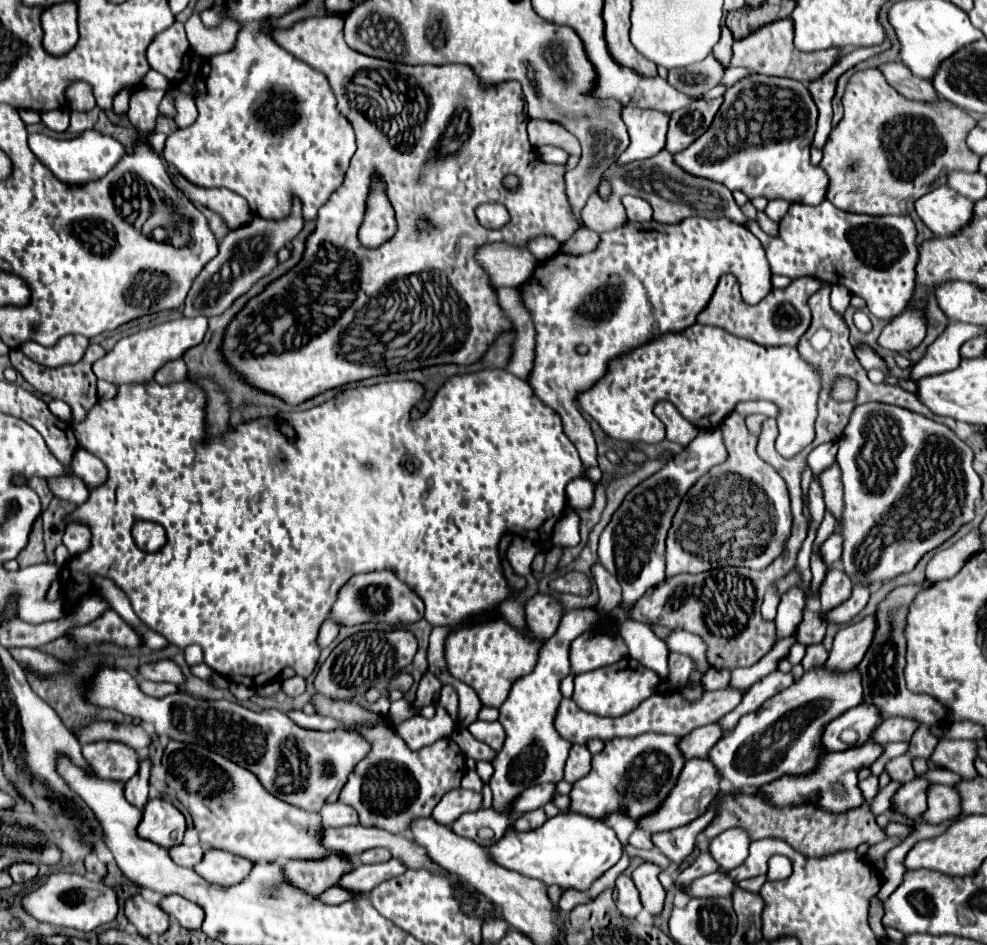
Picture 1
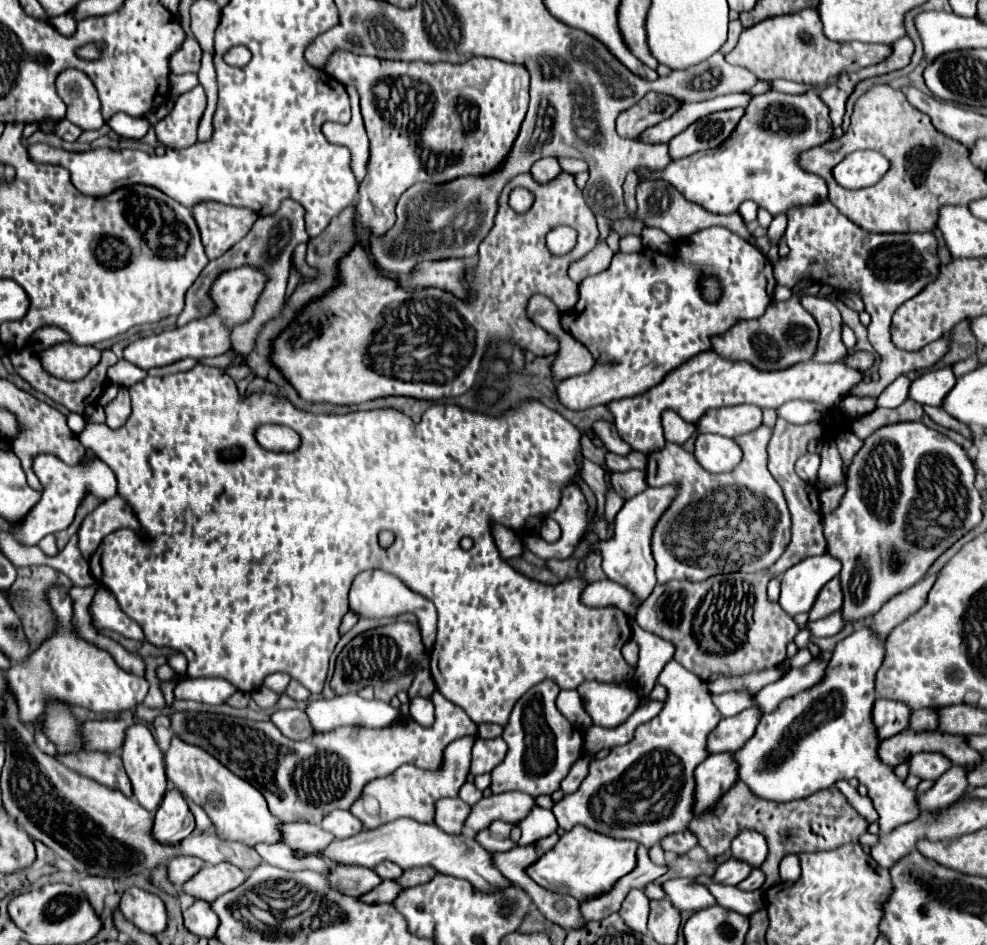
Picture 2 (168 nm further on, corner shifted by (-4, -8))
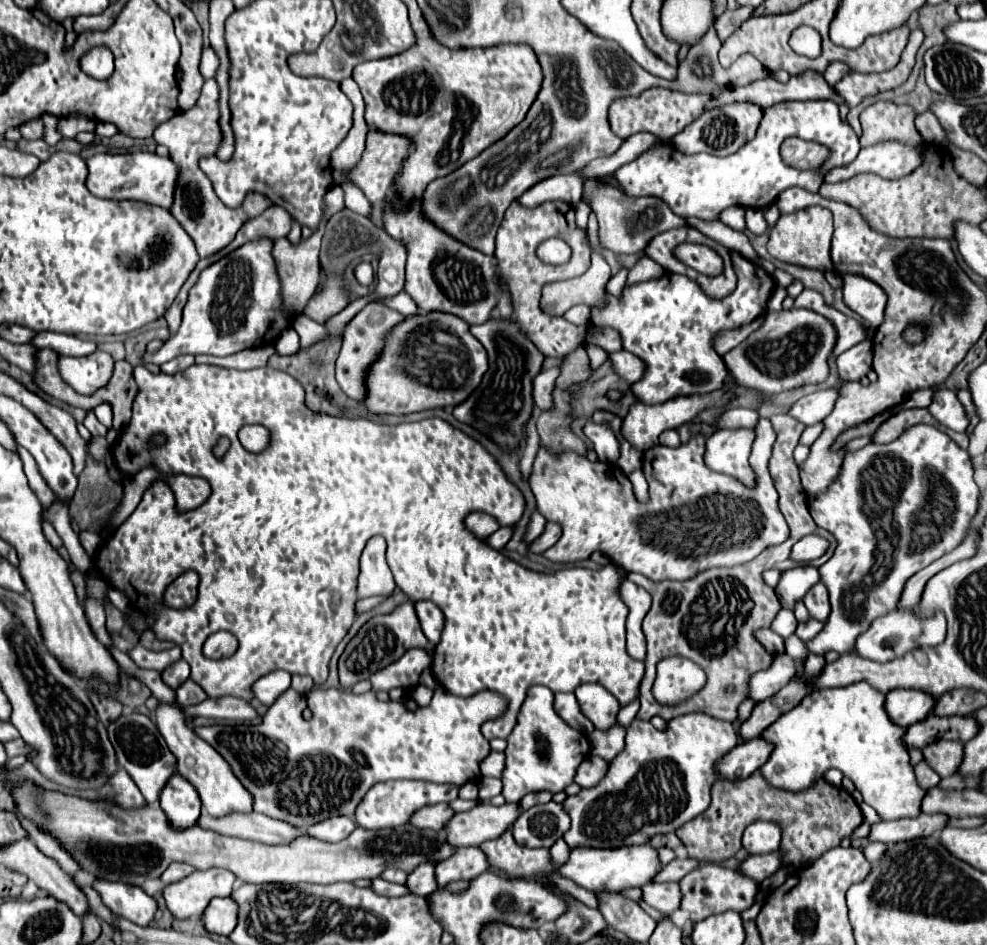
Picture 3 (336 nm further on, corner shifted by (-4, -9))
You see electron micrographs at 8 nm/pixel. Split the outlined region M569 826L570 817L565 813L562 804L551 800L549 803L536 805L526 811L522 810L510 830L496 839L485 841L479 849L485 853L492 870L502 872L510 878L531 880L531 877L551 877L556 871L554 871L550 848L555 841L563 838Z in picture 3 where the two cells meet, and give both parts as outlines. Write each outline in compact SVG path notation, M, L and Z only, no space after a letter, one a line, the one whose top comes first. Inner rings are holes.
M553 802L536 805L521 811L510 827L513 839L525 847L551 848L568 831L570 817L562 804Z
M510 830L493 840L485 841L479 847L485 853L492 870L510 878L531 880L531 877L555 875L550 848L521 846L513 839Z

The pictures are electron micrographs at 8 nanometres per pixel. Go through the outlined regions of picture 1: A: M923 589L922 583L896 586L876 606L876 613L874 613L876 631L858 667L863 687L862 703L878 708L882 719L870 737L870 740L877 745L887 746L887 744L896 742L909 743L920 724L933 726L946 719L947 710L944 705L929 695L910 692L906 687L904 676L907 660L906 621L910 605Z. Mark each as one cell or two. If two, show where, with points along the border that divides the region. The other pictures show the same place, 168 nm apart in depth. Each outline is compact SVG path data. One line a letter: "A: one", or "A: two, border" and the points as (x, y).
A: two, border (882, 720), (887, 716), (904, 716), (915, 719), (920, 723)

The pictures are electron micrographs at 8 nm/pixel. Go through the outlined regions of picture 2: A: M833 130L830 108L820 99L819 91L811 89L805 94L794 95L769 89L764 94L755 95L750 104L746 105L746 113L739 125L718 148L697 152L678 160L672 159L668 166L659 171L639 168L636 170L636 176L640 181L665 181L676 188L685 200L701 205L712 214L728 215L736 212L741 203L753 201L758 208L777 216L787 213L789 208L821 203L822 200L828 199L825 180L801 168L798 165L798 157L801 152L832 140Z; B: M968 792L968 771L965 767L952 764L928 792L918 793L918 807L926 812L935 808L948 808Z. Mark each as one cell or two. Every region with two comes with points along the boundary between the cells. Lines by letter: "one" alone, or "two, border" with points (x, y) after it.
A: one
B: one

